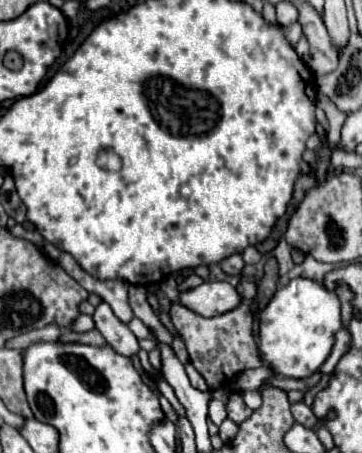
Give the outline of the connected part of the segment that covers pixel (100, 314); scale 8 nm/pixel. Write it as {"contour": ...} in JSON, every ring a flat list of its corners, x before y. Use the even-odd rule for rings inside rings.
{"contour":[[99,302,99,306,95,308,93,314,95,326,97,330,103,334,103,338,107,340,107,344,121,356,133,358,139,354,139,344,137,338,131,334,131,330,127,328,127,324,119,322,111,310,111,306,107,302]]}

